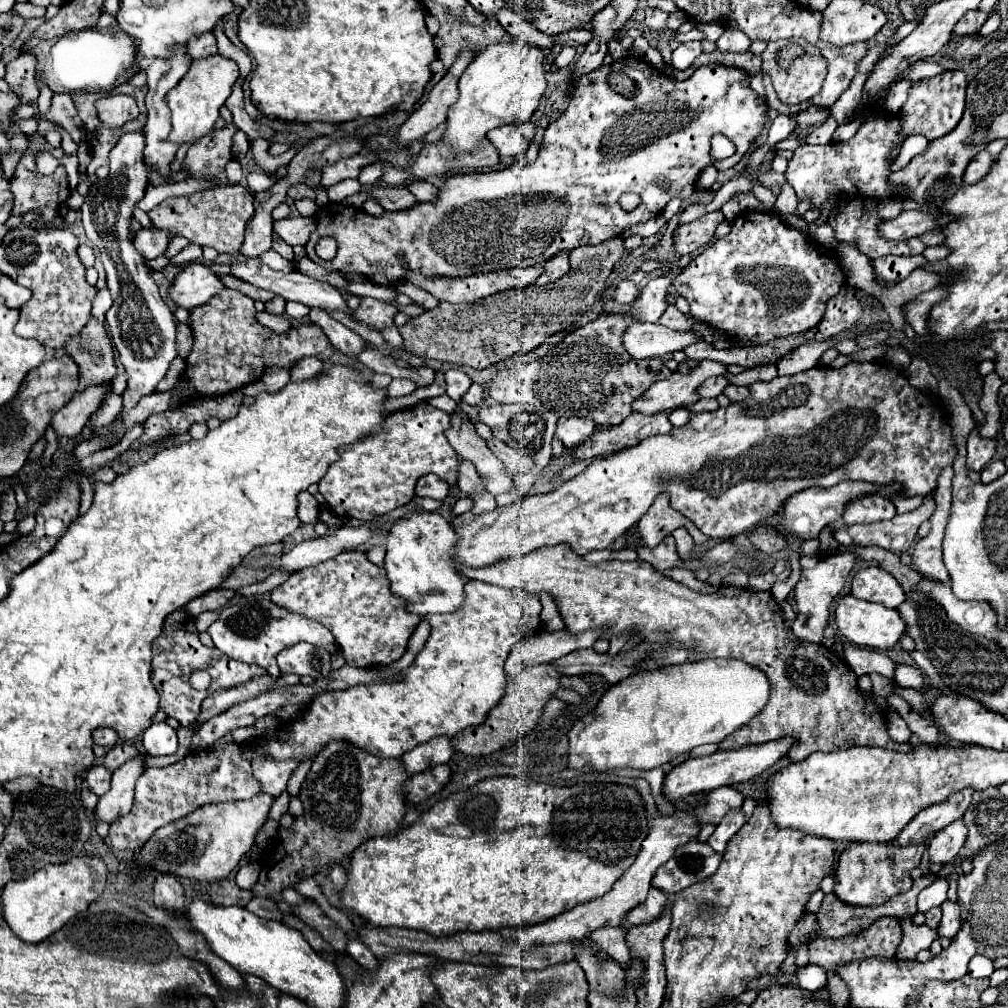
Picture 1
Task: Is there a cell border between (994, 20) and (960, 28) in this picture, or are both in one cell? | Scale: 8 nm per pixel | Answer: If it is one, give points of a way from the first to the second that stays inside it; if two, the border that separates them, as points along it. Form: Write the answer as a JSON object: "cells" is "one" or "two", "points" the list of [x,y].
{"cells":"two","points":[[976,36],[976,34],[979,32],[979,29],[982,28],[982,26],[985,24],[985,21],[987,21],[987,19],[989,18],[989,14]]}

